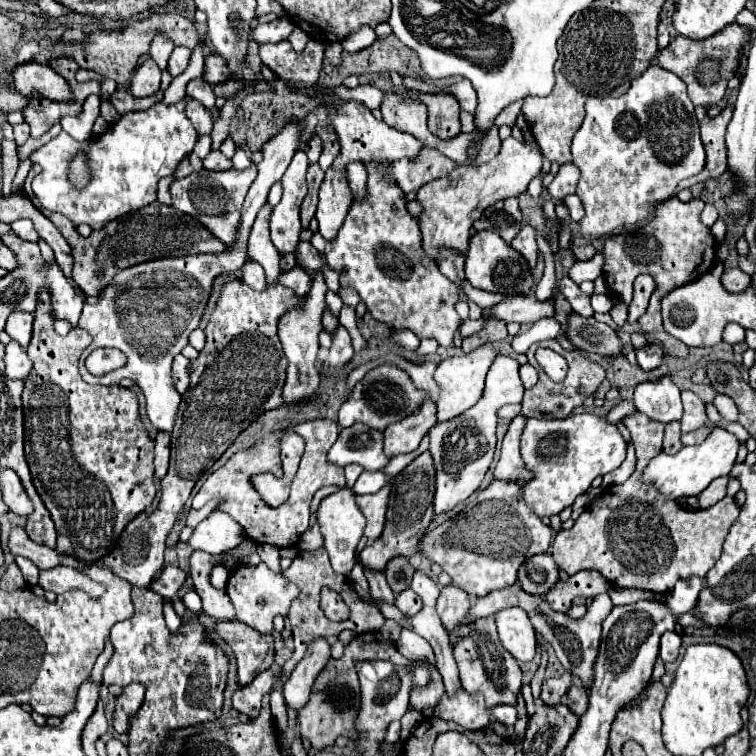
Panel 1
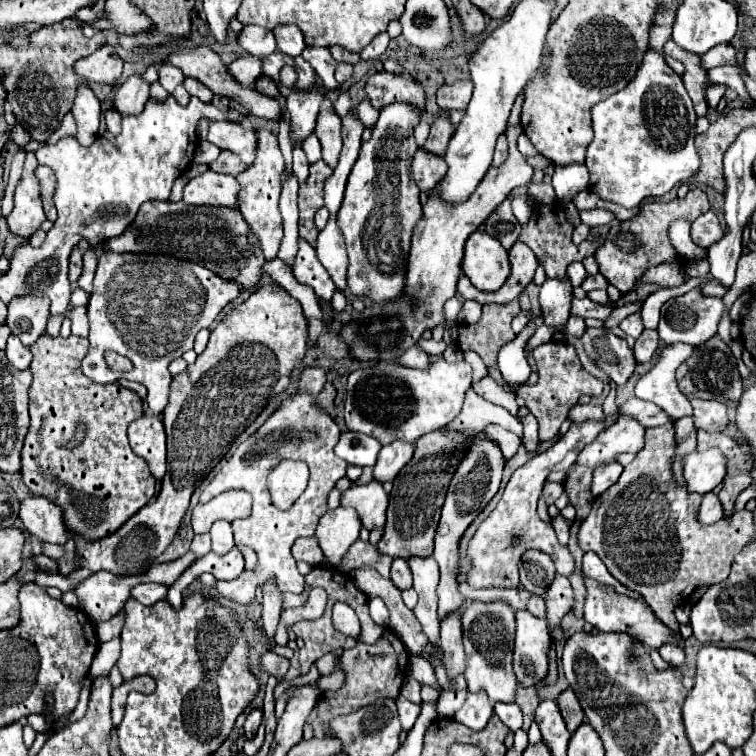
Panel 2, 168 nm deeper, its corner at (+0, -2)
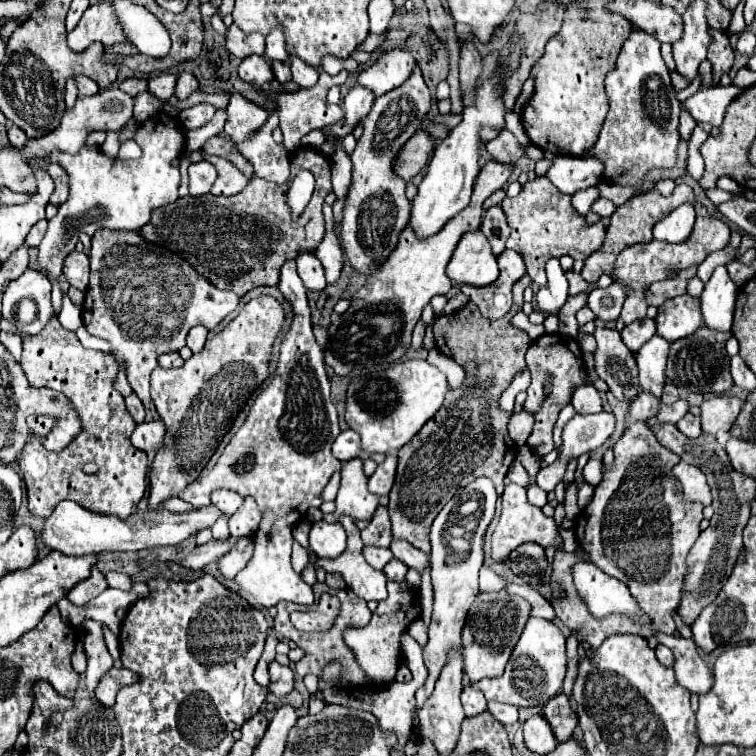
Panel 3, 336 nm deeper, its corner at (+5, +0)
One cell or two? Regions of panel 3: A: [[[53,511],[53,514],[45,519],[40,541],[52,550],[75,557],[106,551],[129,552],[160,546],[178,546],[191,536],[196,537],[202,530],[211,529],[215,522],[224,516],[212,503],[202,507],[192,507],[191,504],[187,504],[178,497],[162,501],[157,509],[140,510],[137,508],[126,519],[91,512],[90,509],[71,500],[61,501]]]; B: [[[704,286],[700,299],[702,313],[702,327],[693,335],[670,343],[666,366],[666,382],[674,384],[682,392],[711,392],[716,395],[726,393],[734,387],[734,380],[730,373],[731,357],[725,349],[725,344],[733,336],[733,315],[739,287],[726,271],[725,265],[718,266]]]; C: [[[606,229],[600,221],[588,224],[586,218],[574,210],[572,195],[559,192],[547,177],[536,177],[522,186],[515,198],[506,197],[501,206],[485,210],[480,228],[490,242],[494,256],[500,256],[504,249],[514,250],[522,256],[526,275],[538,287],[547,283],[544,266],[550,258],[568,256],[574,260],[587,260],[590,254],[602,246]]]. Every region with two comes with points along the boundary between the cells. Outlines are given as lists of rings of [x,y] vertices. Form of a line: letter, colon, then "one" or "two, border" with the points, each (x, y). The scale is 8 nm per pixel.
A: two, border (158, 508), (165, 508), (174, 512), (193, 509)
B: two, border (702, 325), (709, 329), (730, 332)
C: two, border (501, 206), (509, 227), (508, 237), (504, 245), (505, 248)

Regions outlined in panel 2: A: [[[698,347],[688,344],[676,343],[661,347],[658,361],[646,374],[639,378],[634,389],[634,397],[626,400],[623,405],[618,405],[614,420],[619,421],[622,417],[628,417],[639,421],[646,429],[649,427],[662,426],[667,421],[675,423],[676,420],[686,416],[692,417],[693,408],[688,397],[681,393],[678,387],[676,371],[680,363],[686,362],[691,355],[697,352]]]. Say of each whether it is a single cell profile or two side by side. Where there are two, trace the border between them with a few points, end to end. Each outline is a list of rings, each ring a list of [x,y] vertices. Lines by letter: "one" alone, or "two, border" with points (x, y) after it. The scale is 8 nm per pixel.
A: two, border (634, 397), (636, 396), (654, 403), (670, 420)

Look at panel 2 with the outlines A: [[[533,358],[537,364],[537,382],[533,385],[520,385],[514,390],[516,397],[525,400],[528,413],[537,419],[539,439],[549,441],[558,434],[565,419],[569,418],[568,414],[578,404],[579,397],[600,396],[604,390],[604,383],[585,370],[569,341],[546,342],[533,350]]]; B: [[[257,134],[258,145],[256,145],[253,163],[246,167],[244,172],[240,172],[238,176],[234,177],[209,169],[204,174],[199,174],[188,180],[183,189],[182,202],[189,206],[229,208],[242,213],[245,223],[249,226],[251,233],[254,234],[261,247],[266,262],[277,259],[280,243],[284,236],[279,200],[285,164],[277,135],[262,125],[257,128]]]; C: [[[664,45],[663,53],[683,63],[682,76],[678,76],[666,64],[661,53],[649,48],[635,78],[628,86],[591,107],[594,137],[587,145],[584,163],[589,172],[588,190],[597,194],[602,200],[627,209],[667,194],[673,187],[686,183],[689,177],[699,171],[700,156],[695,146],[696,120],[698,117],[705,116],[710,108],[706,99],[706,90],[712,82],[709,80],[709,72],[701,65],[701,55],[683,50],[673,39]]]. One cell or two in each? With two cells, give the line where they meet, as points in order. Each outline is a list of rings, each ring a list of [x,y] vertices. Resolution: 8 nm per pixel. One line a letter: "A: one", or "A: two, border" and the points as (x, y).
A: one
B: two, border (236, 177), (239, 185), (239, 210)
C: two, border (682, 76), (683, 85), (692, 102), (694, 112), (698, 116)

